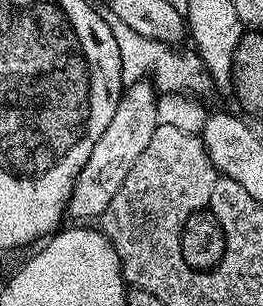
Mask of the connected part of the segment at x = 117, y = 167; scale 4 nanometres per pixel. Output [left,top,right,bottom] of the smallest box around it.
[67,79,159,219]

